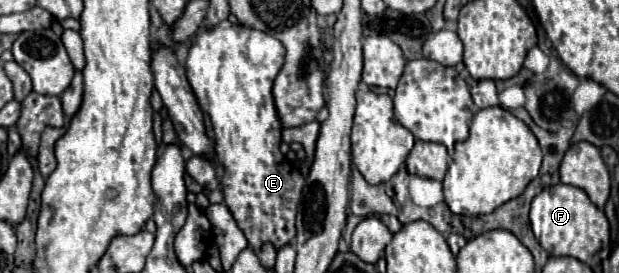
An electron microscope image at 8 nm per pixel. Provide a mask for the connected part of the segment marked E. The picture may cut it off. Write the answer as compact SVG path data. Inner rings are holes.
M230 21L200 29L192 37L186 59L194 95L214 125L224 201L254 251L260 251L264 241L274 243L278 249L296 237L294 217L304 185L302 173L280 153L283 127L278 123L272 83L282 63L284 47L278 39Z

